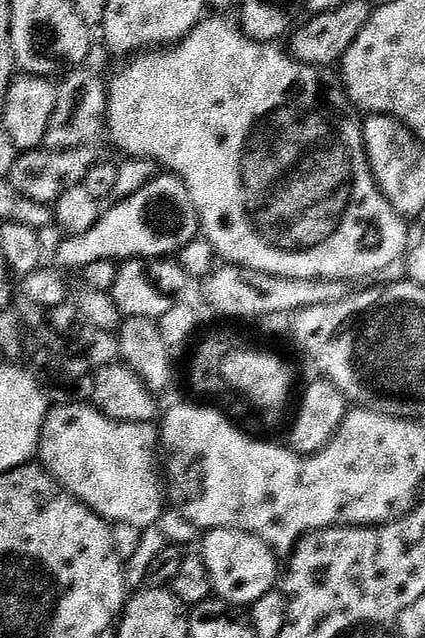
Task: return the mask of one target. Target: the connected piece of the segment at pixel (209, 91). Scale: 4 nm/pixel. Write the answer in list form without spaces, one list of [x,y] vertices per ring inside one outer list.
[[[203,19],[198,27],[193,28],[177,44],[163,46],[157,50],[146,50],[127,59],[123,63],[127,64],[108,80],[105,127],[108,132],[110,128],[111,142],[120,151],[126,152],[122,154],[127,157],[139,156],[145,160],[153,160],[167,173],[182,180],[198,211],[201,235],[225,263],[239,264],[241,268],[280,278],[347,282],[374,276],[377,272],[392,267],[398,259],[399,263],[408,252],[407,221],[399,216],[397,210],[388,202],[388,198],[378,189],[378,183],[374,181],[370,159],[366,156],[366,144],[362,140],[360,116],[346,96],[339,73],[330,68],[301,64],[290,55],[289,51],[282,49],[281,52],[273,43],[251,40],[233,23],[230,25],[226,20],[210,19]]]

